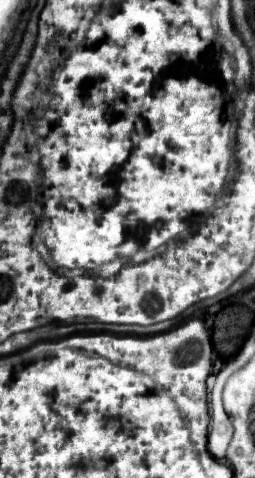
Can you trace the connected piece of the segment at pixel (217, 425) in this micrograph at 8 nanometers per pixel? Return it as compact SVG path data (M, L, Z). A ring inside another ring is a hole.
M222 368L222 372L218 372L218 380L212 388L212 410L210 410L212 420L210 420L210 432L208 432L208 450L216 458L226 456L228 442L232 440L232 422L222 408L222 388L224 388L224 382L228 376L230 376L230 370Z

